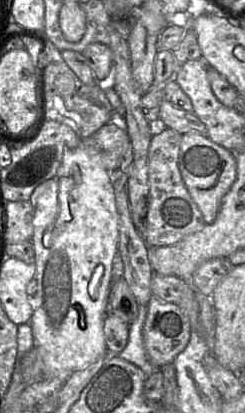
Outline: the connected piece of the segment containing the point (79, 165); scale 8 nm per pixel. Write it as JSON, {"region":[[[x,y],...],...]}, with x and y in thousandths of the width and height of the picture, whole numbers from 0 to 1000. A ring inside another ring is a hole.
{"region":[[[343,344],[306,361],[269,368],[229,424],[200,436],[200,455],[155,479],[135,521],[135,569],[127,576],[143,620],[143,668],[110,690],[135,760],[122,772],[143,835],[180,877],[180,918],[245,915],[273,920],[298,903],[351,891],[404,867],[420,864],[441,845],[424,816],[424,777],[445,758],[445,719],[461,692],[457,644],[469,620],[482,615],[486,591],[486,516],[469,479],[469,458],[453,419],[424,404],[416,383],[380,356],[343,356]]]}

